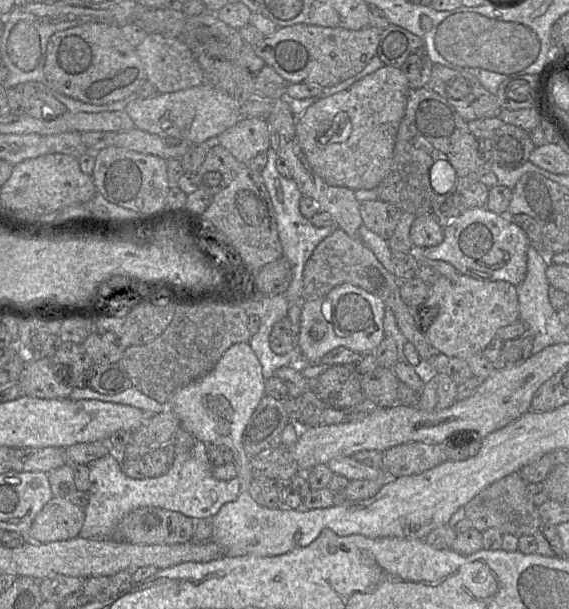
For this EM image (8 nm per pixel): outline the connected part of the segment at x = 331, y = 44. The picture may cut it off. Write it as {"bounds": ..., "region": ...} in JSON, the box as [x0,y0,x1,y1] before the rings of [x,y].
{"bounds":[254,24,383,87],"region":[[[295,24],[287,27],[278,28],[273,35],[265,37],[263,41],[254,48],[254,50],[256,55],[262,58],[267,66],[272,67],[289,84],[311,84],[318,85],[321,87],[331,87],[357,75],[367,66],[371,59],[375,55],[377,55],[377,47],[379,44],[380,35],[382,31],[383,30],[377,30],[376,28],[370,26],[367,26],[360,30],[349,30],[346,28],[331,28],[310,24]]]}

